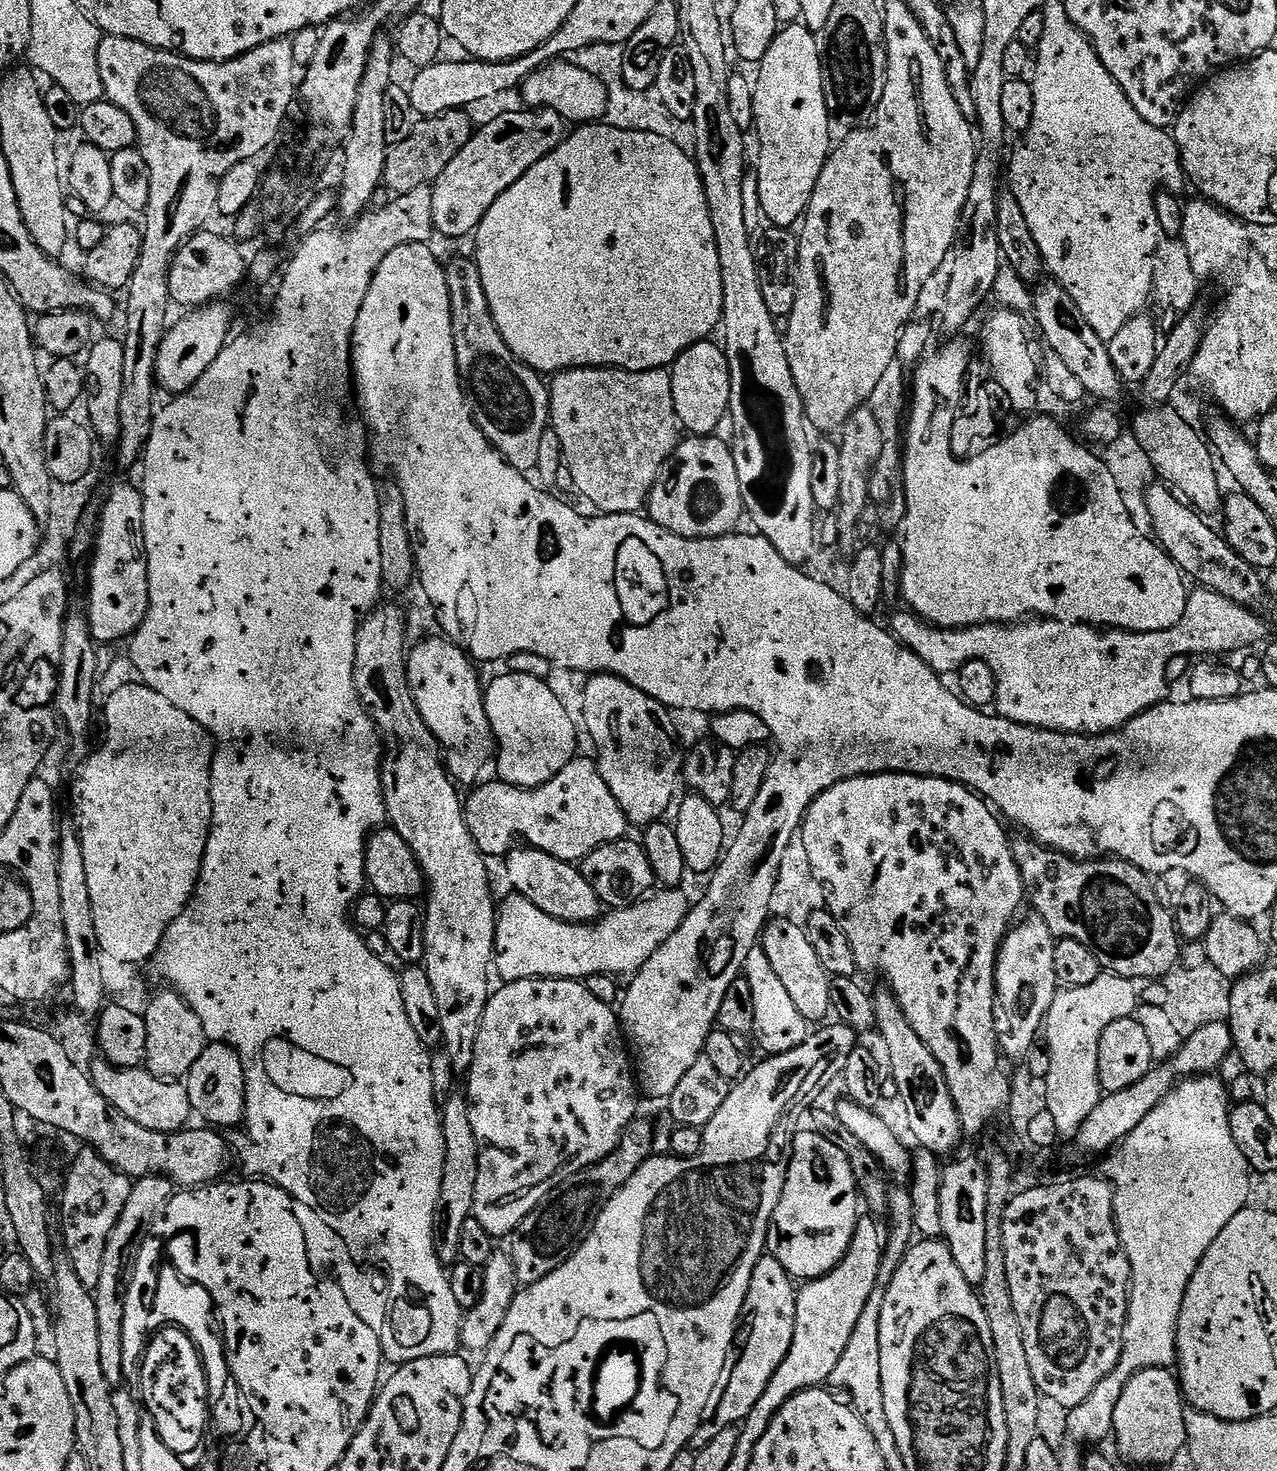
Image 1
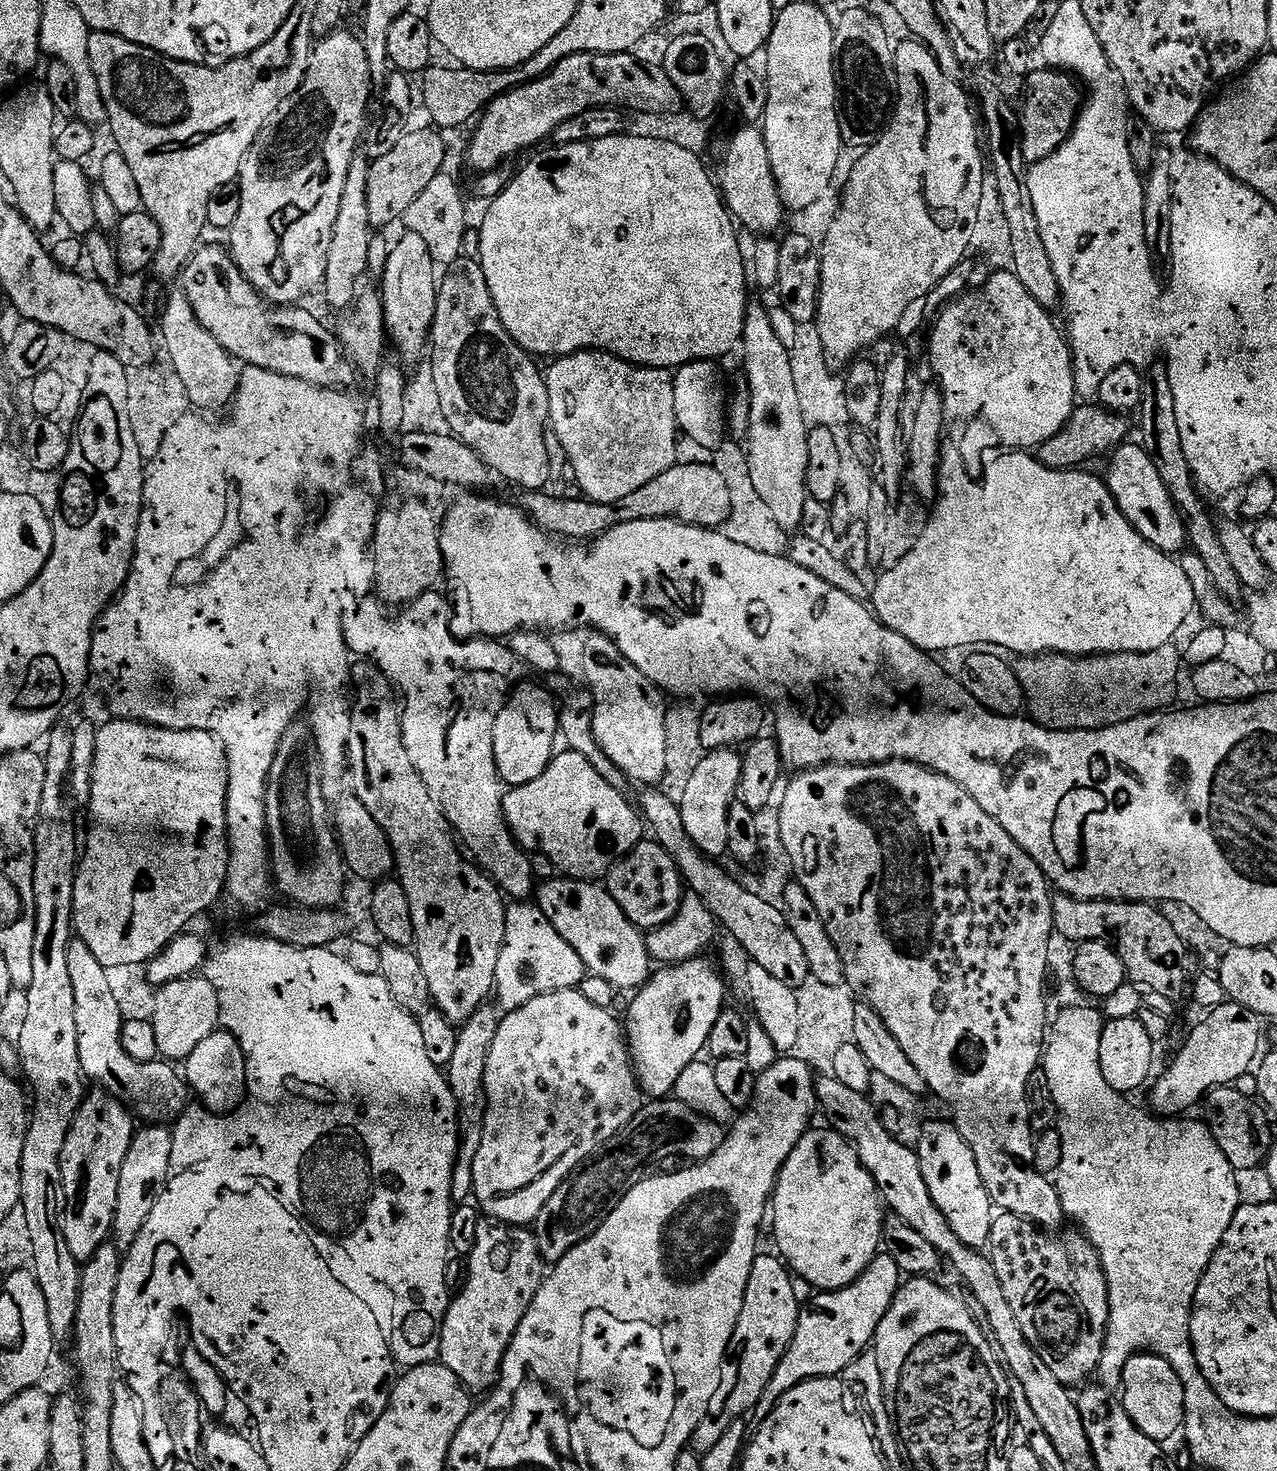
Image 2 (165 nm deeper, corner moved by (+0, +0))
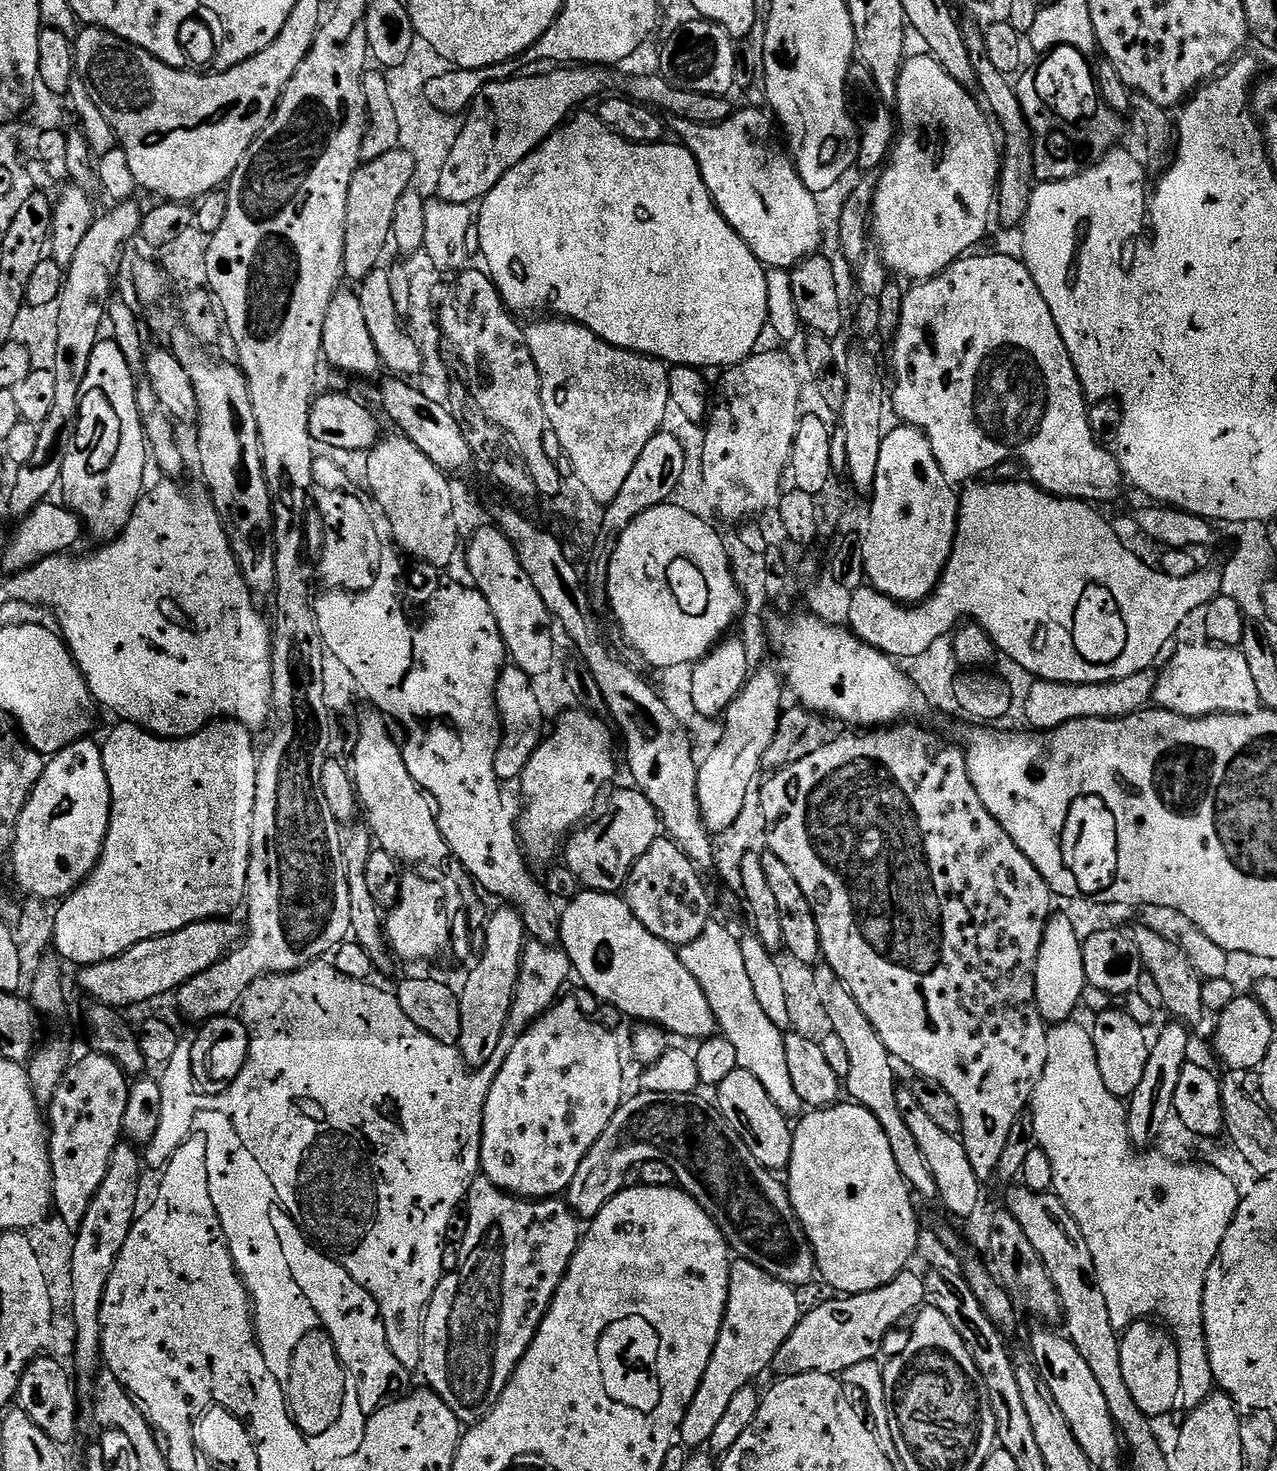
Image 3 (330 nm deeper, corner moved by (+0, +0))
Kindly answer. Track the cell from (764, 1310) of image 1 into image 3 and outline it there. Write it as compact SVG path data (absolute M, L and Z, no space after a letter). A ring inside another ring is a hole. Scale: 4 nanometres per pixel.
M733 1259L730 1270L728 1301L724 1311L724 1321L714 1346L714 1354L706 1366L706 1374L686 1410L680 1423L678 1440L685 1449L700 1450L711 1441L714 1430L726 1406L730 1406L738 1390L749 1387L755 1376L766 1373L772 1367L772 1360L778 1350L796 1329L802 1310L798 1306L796 1288L782 1282L766 1270L754 1266L754 1262Z

